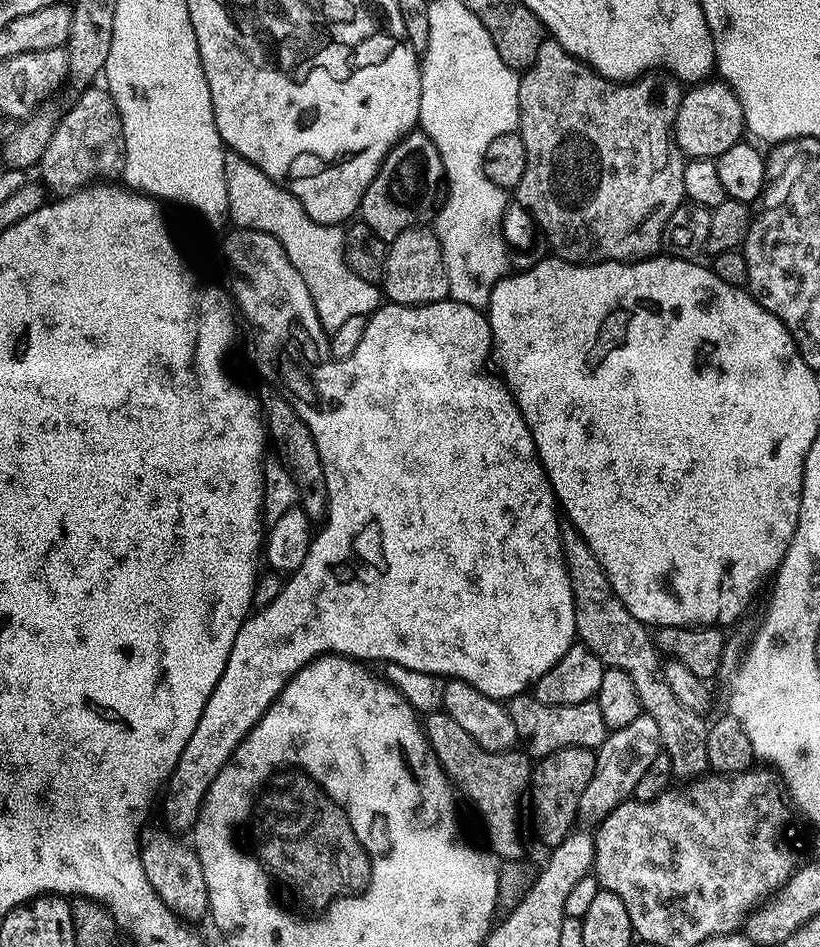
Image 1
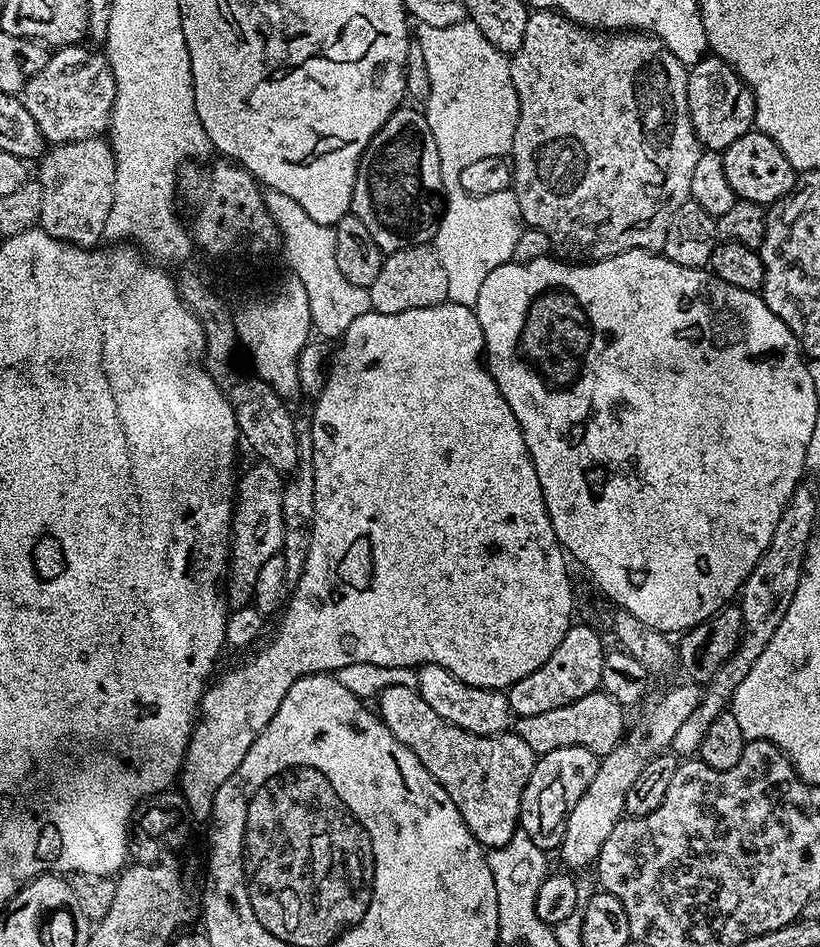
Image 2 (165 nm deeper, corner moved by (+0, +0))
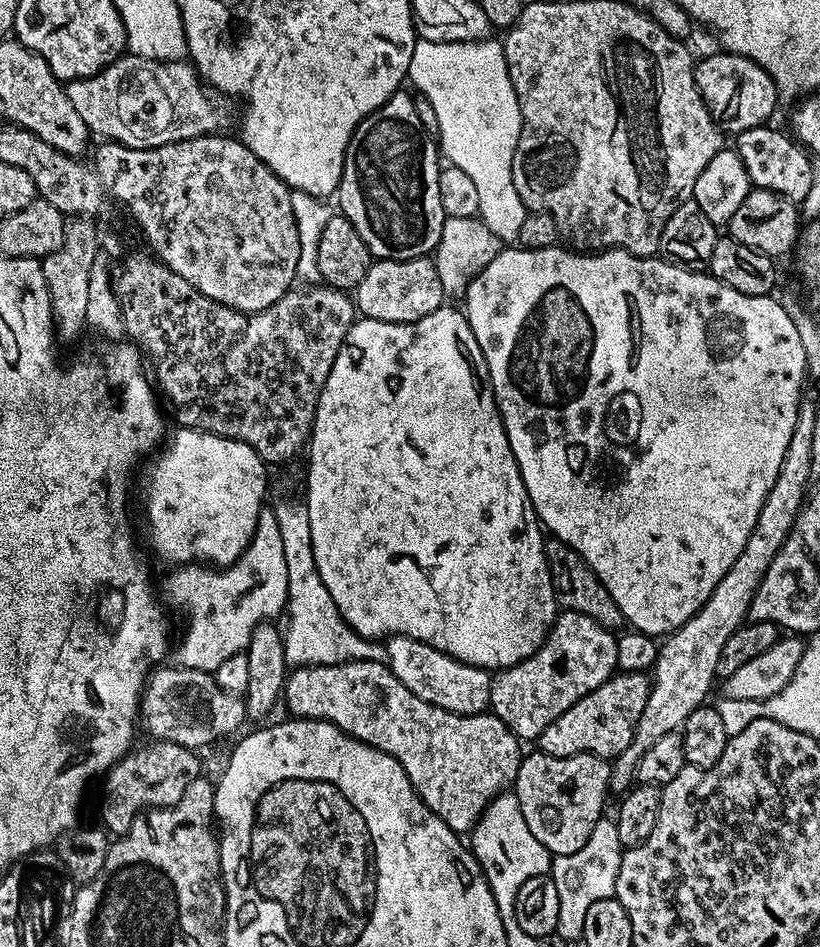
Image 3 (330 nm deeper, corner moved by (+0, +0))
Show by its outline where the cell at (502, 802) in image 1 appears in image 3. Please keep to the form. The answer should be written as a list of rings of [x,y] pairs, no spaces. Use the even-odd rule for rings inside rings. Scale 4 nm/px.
[[[379,660],[293,667],[284,681],[282,700],[285,705],[288,703],[293,717],[329,720],[346,735],[393,756],[402,770],[406,770],[406,778],[410,778],[420,800],[426,802],[428,811],[438,814],[438,818],[458,834],[471,833],[489,802],[500,793],[509,791],[518,778],[522,744],[499,718],[488,712],[463,716],[442,710],[430,702],[422,702],[418,694],[410,694],[410,690],[398,682],[387,663]]]

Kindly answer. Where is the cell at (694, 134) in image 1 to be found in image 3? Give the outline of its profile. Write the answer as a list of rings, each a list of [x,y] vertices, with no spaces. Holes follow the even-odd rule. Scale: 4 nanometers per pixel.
[[[716,50],[713,56],[695,65],[696,85],[708,112],[716,120],[721,132],[739,134],[751,128],[762,128],[769,123],[776,108],[778,93],[774,78],[750,58],[733,52]]]

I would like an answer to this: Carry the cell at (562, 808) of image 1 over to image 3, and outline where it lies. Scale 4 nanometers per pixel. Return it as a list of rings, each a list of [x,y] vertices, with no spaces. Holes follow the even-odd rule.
[[[533,750],[529,756],[527,753],[520,761],[514,791],[520,803],[522,818],[526,818],[526,826],[530,826],[530,834],[534,834],[534,838],[538,838],[538,842],[542,842],[542,846],[546,846],[546,850],[552,853],[553,857],[572,854],[586,846],[595,824],[605,815],[604,799],[610,796],[611,779],[609,761],[602,756],[583,752],[577,756],[554,758],[539,750]]]

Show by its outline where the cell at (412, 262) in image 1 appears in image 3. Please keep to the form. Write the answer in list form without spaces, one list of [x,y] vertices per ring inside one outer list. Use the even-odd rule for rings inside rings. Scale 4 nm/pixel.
[[[428,256],[413,260],[376,260],[354,290],[359,315],[377,324],[415,324],[417,320],[431,316],[445,300],[435,262]]]

